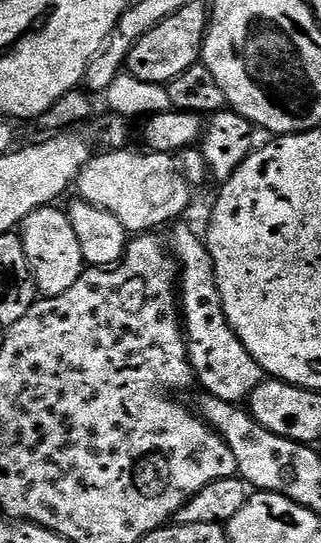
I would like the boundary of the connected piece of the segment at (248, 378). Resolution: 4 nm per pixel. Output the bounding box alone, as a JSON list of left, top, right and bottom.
[166,220,266,403]

